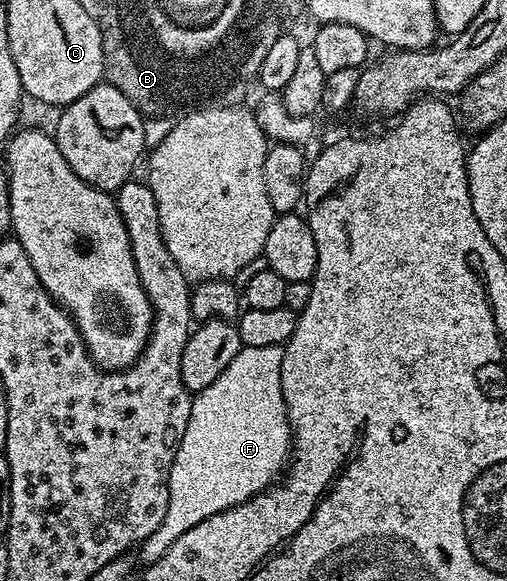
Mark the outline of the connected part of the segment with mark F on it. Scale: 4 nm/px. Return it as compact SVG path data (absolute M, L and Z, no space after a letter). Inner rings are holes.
M281 346L241 347L234 362L210 382L207 390L193 395L190 422L186 422L186 434L182 434L168 479L166 518L138 548L145 565L162 558L190 526L198 526L198 522L254 498L281 479L292 451L292 427L288 425L288 411L280 389L281 355Z

